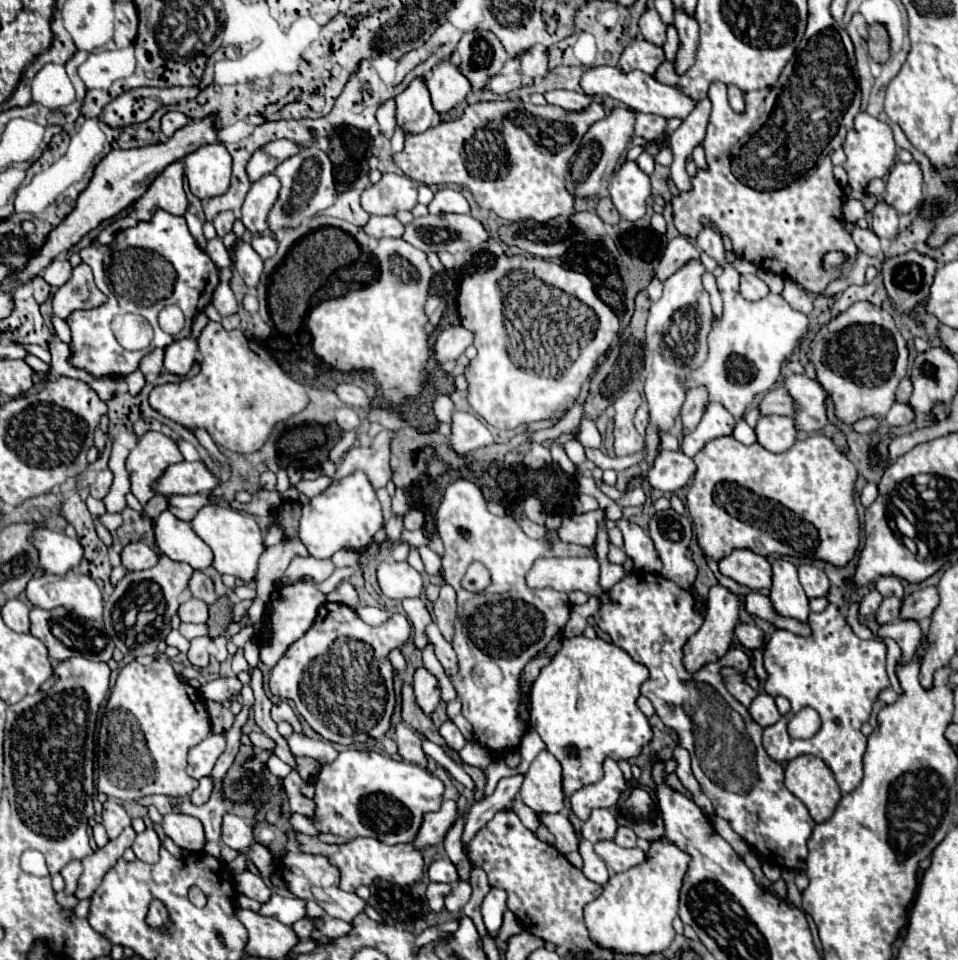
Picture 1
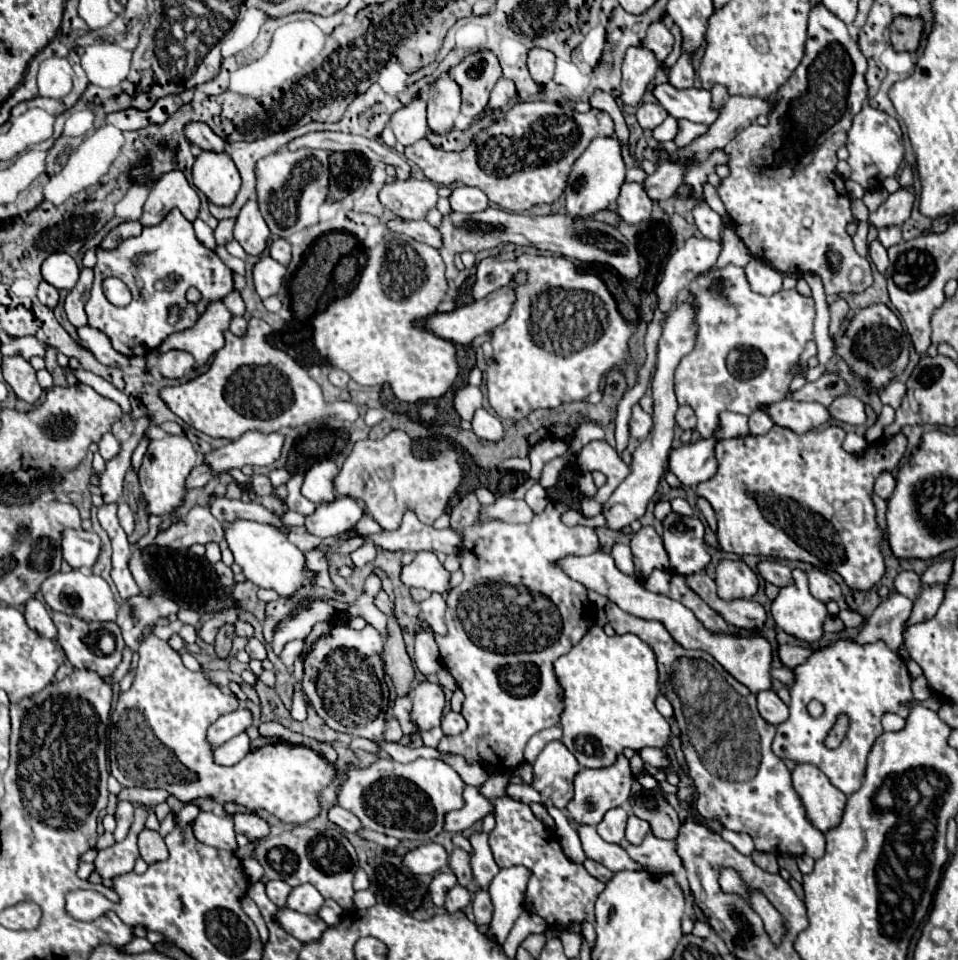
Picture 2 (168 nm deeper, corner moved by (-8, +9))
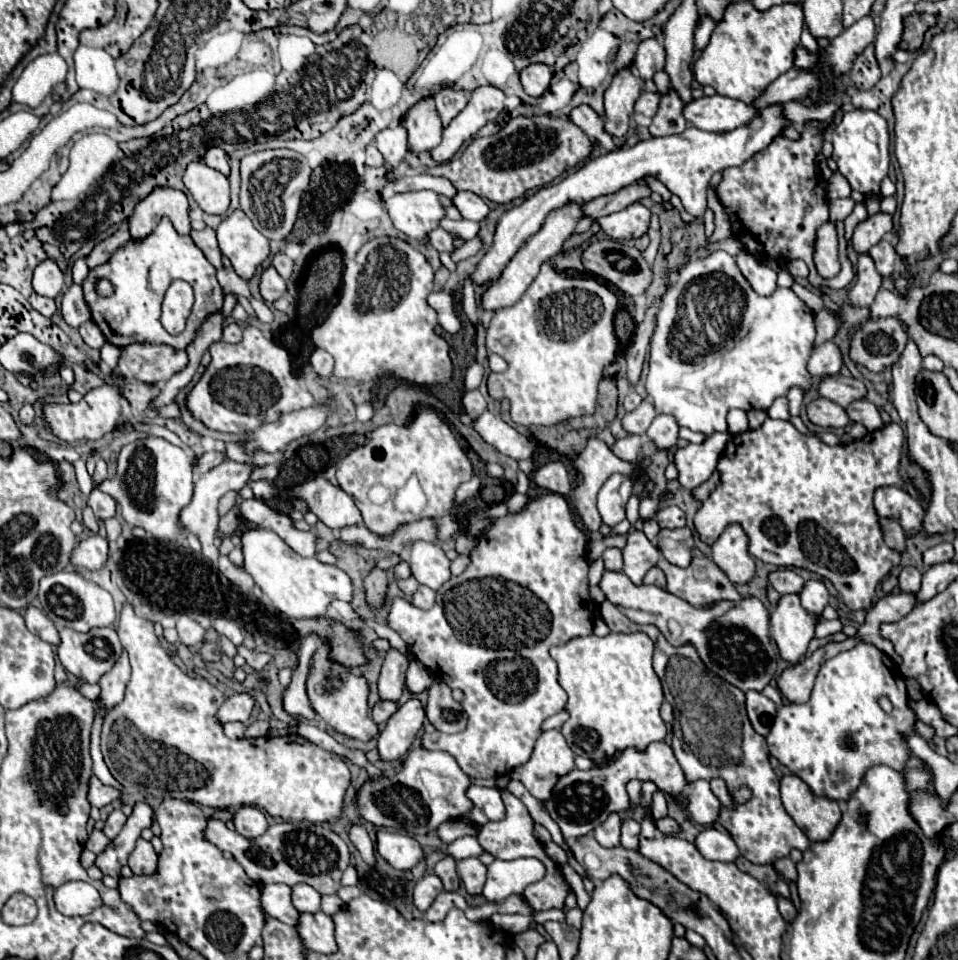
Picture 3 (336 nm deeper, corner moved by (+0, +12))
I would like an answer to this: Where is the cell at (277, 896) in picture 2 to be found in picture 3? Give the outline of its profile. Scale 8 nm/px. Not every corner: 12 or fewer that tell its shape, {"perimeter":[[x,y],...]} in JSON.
{"perimeter":[[265,884],[261,904],[269,916],[297,926],[287,884]]}

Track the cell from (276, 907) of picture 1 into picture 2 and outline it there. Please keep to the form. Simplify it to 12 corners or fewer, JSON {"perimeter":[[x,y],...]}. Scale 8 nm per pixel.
{"perimeter":[[309,883],[291,889],[287,907],[315,915],[323,895]]}

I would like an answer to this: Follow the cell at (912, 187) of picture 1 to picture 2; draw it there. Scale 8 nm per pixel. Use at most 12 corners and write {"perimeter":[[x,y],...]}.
{"perimeter":[[899,187],[877,211],[871,223],[903,225],[913,209],[913,187]]}

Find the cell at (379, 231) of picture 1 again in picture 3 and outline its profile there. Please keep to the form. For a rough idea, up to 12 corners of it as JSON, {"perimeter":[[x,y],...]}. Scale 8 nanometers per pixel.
{"perimeter":[[433,230],[429,242],[437,252],[455,250],[453,234],[443,230]]}

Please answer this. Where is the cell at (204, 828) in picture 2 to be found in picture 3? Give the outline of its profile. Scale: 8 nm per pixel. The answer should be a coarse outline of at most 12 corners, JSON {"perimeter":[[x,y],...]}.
{"perimeter":[[221,820],[205,836],[257,884],[335,894],[347,844],[313,822],[249,840]]}

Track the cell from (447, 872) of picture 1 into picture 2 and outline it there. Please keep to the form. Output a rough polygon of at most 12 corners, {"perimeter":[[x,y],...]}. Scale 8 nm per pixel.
{"perimeter":[[427,843],[403,857],[413,873],[449,869],[449,855],[439,843]]}

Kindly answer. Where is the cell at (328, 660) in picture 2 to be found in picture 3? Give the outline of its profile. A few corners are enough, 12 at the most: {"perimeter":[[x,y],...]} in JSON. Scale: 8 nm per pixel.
{"perimeter":[[315,652],[307,694],[335,732],[367,742],[369,718],[363,676]]}

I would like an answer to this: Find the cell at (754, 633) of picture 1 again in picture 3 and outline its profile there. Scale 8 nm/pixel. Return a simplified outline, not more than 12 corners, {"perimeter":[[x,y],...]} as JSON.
{"perimeter":[[707,556],[687,568],[657,564],[667,592],[709,606],[741,598],[727,574]]}

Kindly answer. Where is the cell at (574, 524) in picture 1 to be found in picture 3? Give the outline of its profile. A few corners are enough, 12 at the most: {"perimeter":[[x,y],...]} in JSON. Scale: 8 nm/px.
{"perimeter":[[613,474],[597,496],[603,524],[625,520],[633,480]]}

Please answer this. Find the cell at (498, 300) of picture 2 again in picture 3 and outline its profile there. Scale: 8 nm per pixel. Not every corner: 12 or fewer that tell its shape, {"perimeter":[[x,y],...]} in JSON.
{"perimeter":[[565,206],[511,258],[483,308],[513,306],[581,218]]}

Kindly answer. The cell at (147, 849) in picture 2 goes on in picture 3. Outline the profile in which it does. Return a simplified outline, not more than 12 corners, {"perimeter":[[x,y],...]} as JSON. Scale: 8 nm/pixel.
{"perimeter":[[139,838],[129,856],[133,874],[153,874],[157,854],[151,842]]}

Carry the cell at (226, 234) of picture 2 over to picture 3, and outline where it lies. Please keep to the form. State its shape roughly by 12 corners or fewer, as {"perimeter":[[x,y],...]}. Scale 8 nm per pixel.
{"perimeter":[[213,228],[193,230],[191,238],[205,258],[221,268],[221,252]]}

